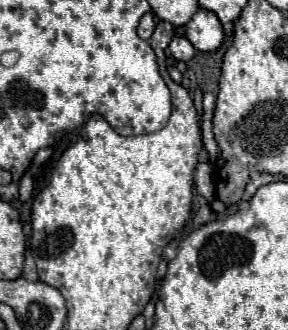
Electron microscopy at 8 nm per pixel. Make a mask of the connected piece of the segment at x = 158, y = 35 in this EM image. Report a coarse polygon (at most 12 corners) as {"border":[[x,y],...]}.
{"border":[[158,21],[150,45],[162,53],[174,37],[174,27]]}

